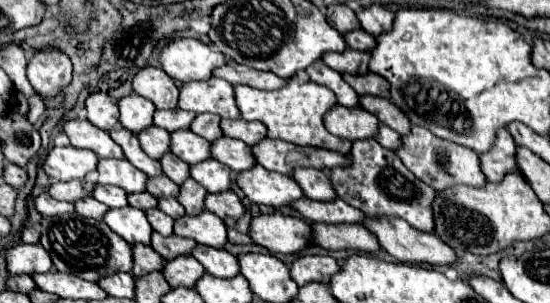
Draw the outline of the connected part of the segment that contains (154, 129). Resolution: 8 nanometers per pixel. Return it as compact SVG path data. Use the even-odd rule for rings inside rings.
M150 126L150 128L142 130L138 134L138 138L140 138L142 150L154 160L158 160L158 156L164 156L166 152L170 152L170 132L162 130L158 126Z

